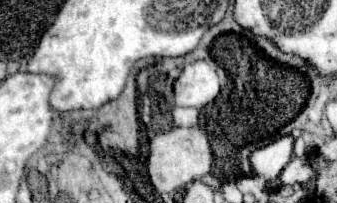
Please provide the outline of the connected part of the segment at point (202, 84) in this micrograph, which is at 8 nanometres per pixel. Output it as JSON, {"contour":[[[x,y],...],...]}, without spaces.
{"contour":[[[195,61],[183,67],[173,87],[175,87],[175,103],[179,107],[203,109],[219,95],[221,85],[217,73],[205,61]]]}

